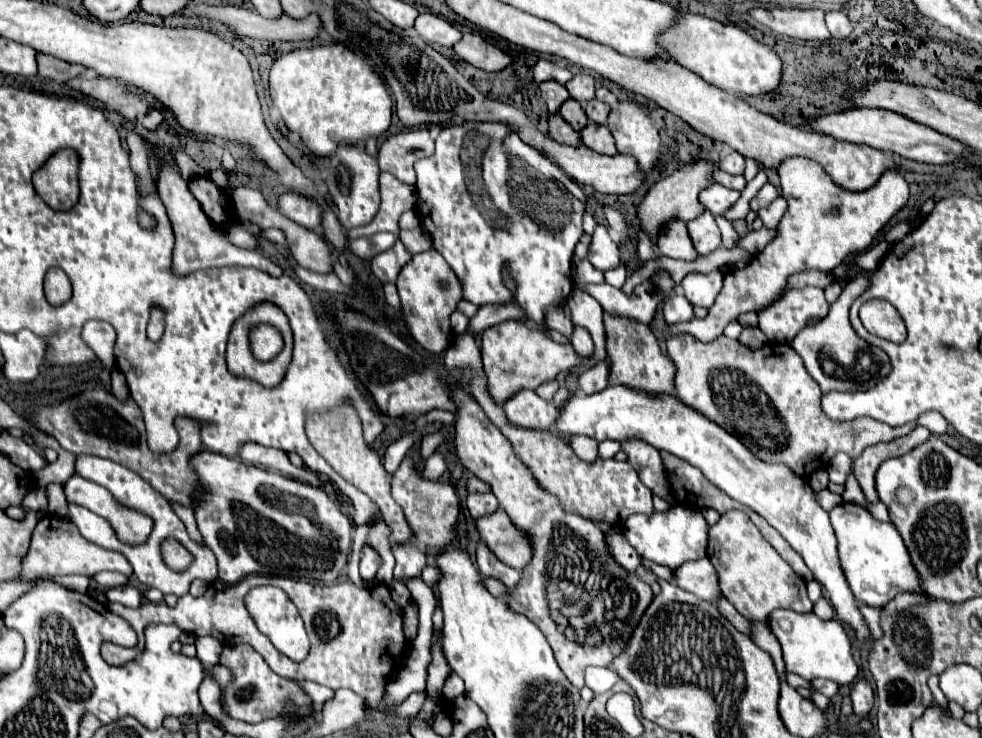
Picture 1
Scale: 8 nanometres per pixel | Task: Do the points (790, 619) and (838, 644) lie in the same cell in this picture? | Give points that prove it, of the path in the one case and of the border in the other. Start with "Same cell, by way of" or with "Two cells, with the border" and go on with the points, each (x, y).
Same cell, by way of (814, 632)

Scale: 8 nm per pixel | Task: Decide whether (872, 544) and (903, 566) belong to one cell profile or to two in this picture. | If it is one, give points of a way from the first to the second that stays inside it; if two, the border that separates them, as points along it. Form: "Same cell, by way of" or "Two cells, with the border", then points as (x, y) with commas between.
Same cell, by way of (890, 553)

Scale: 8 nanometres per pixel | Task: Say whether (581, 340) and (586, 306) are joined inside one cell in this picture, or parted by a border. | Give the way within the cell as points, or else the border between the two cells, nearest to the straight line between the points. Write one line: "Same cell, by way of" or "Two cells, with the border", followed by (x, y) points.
Two cells, with the border (575, 326), (584, 327), (590, 333), (594, 341), (595, 352), (593, 358), (589, 360), (584, 360)

